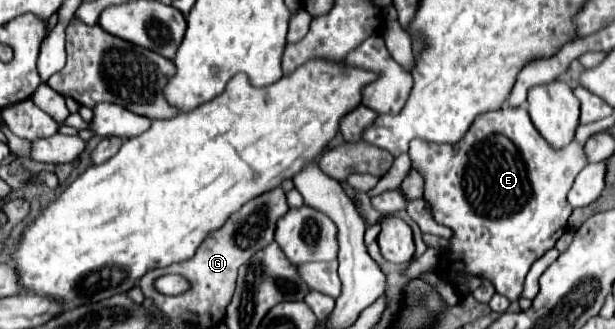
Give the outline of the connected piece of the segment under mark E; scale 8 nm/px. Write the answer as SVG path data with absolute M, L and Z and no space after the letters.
M509 106L479 114L457 144L433 144L419 140L419 146L409 146L411 164L425 178L425 200L431 204L435 222L455 230L455 236L449 240L451 250L441 256L437 274L445 282L451 282L461 296L465 296L467 290L459 284L459 274L467 272L471 276L487 278L499 294L509 300L517 300L531 264L551 250L567 230L567 218L573 210L567 202L567 192L571 190L575 176L587 166L583 156L583 146L577 142L571 142L565 150L555 150L537 132L525 108Z

